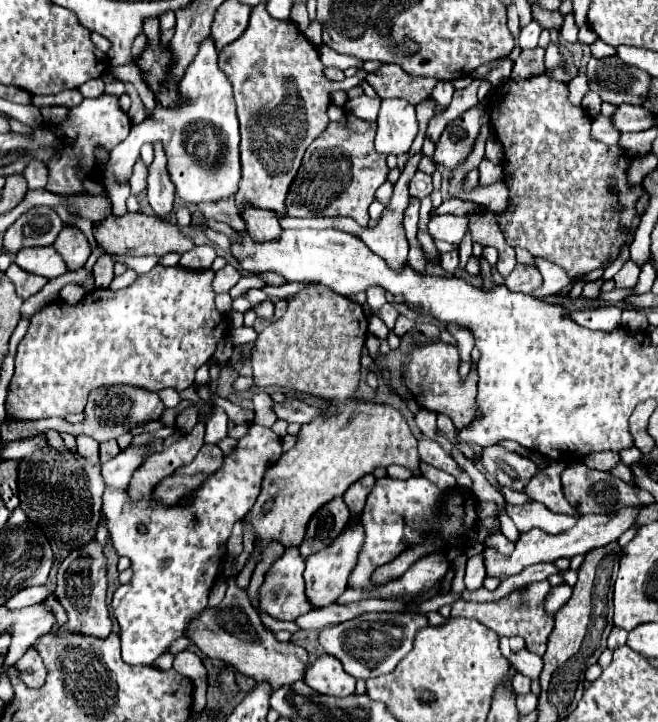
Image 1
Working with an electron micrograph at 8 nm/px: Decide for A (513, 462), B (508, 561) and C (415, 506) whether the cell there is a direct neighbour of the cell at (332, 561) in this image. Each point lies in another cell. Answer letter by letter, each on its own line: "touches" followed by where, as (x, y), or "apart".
A: apart
B: apart
C: touches (358, 551)

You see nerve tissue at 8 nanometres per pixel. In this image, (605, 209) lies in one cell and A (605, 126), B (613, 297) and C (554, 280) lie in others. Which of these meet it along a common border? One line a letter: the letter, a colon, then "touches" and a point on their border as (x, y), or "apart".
A: touches (594, 137)
B: apart
C: touches (555, 264)

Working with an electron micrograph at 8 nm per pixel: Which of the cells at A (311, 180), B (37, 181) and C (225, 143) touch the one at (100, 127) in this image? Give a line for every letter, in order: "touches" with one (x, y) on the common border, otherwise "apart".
A: apart
B: touches (47, 174)
C: touches (124, 139)

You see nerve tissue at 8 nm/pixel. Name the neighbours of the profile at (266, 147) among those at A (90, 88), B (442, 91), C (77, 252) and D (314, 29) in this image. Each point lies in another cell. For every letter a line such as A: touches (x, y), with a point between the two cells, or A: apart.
A: apart
B: apart
C: apart
D: touches (309, 40)

